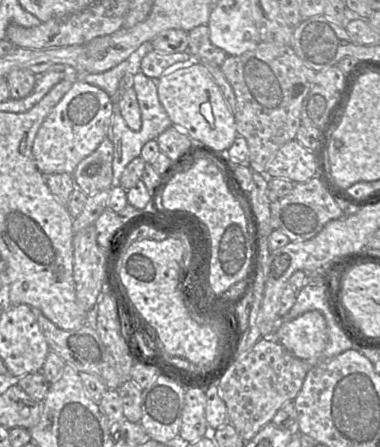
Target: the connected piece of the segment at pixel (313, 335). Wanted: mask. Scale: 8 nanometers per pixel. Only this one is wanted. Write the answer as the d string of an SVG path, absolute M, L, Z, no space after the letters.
M316 310L282 323L274 338L293 356L306 361L317 358L328 343L328 328L324 316Z

